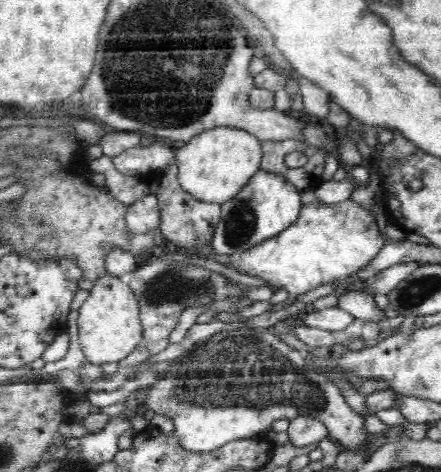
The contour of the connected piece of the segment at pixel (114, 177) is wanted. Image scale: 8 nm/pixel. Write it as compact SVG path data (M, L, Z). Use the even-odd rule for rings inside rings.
M104 155L88 161L88 167L105 177L108 191L125 206L134 205L138 199L146 195L156 196L162 187L162 170L126 175L116 170L113 157Z

